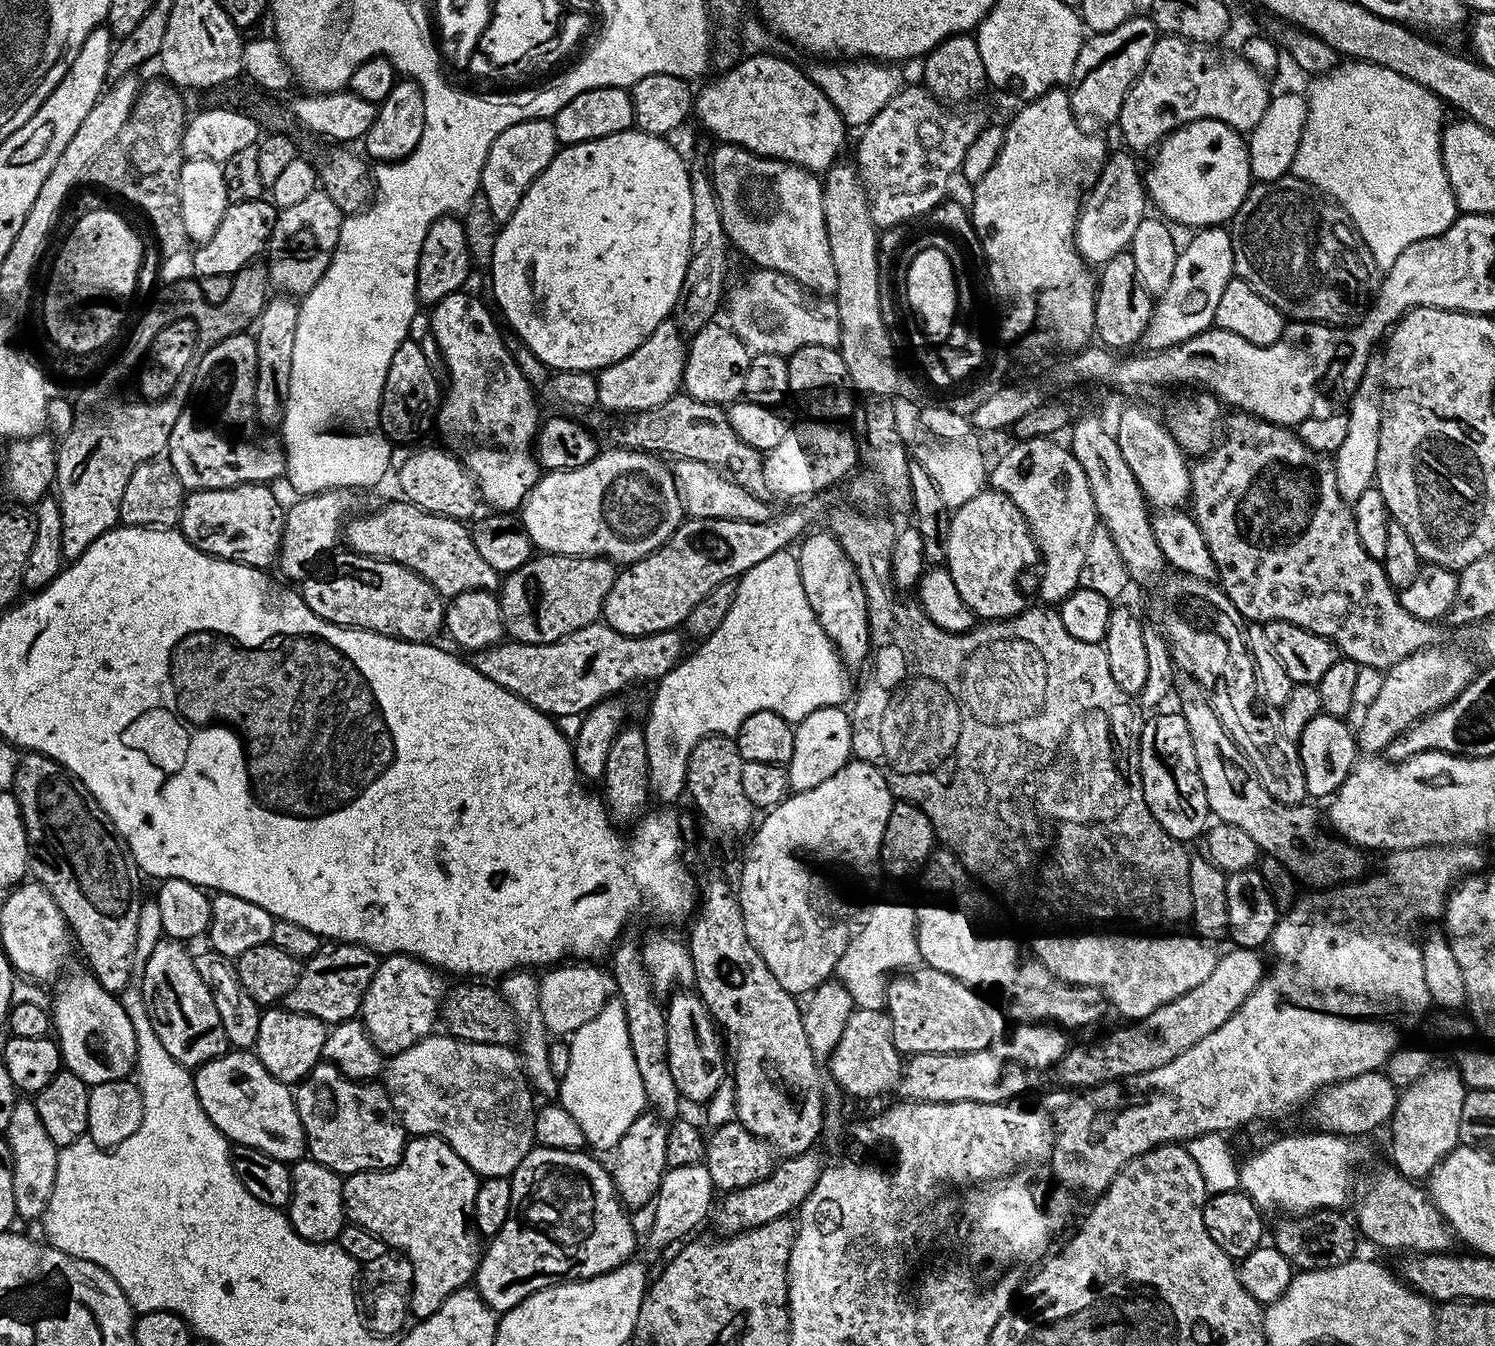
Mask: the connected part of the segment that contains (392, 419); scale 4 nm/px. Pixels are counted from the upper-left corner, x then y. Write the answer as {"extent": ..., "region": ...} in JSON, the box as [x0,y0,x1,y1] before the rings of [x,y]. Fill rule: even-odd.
{"extent":[380,339,442,445],"region":[[[406,339],[402,346],[398,346],[398,350],[394,350],[394,358],[390,358],[386,382],[380,395],[380,429],[389,441],[397,445],[408,444],[433,431],[442,399],[442,384],[436,380],[439,380],[438,373],[430,366],[430,362],[426,362],[419,339]]]}

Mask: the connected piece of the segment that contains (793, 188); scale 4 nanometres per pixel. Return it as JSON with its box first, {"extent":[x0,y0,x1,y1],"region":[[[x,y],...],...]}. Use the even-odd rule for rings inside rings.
{"extent":[710,142,835,293],"region":[[[724,142],[719,147],[712,160],[710,156],[710,171],[729,245],[735,251],[737,248],[742,255],[749,256],[754,263],[761,264],[764,268],[773,268],[816,292],[835,293],[834,258],[830,258],[830,240],[826,238],[826,218],[822,206],[824,185],[821,177],[796,164],[787,164],[785,160],[747,152],[736,144]]]}

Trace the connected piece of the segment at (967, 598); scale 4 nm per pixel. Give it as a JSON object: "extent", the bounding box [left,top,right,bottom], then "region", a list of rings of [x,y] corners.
{"extent":[945,488,1037,622],"region":[[[985,488],[952,512],[945,565],[958,594],[979,619],[988,622],[1009,620],[1024,611],[1026,601],[1016,583],[1019,582],[1020,575],[1027,570],[1028,564],[1035,565],[1037,560],[1036,539],[1032,537],[1026,518],[1022,518],[1022,510],[1018,510],[1018,506],[1014,506],[1014,502],[1006,498],[1006,494]]]}

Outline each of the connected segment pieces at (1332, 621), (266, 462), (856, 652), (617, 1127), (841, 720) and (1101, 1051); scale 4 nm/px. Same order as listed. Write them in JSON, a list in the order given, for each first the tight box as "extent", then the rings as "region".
[{"extent":[1190,410,1440,670],"region":[[[1239,410],[1227,417],[1222,428],[1222,439],[1213,447],[1207,456],[1197,459],[1191,465],[1192,495],[1190,497],[1190,512],[1196,517],[1196,525],[1202,530],[1202,538],[1206,538],[1206,546],[1210,550],[1210,558],[1214,558],[1214,566],[1218,577],[1219,587],[1230,598],[1230,602],[1239,610],[1245,621],[1254,624],[1269,624],[1272,620],[1282,622],[1294,622],[1294,626],[1302,626],[1322,638],[1332,641],[1337,649],[1347,659],[1366,667],[1374,667],[1381,670],[1393,668],[1398,662],[1410,658],[1410,654],[1422,651],[1423,648],[1431,648],[1439,645],[1440,632],[1435,623],[1414,618],[1407,610],[1402,610],[1398,599],[1397,589],[1386,578],[1383,563],[1370,554],[1358,542],[1358,534],[1354,526],[1354,518],[1349,503],[1338,494],[1338,478],[1336,477],[1336,466],[1331,455],[1315,452],[1298,439],[1291,427],[1283,424],[1271,424],[1269,420],[1263,420],[1252,416],[1249,412]]]},{"extent":[166,334,285,490],"region":[[[241,334],[222,338],[194,364],[196,373],[188,401],[184,404],[174,430],[170,430],[166,455],[174,466],[174,474],[185,490],[218,490],[239,484],[263,484],[285,475],[284,445],[275,435],[265,434],[256,418],[254,386],[256,385],[256,341],[251,335]]]},{"extent":[795,530,870,669],"region":[[[827,530],[809,531],[799,541],[799,548],[795,558],[802,590],[806,590],[806,602],[810,602],[810,610],[814,610],[826,638],[830,638],[841,660],[849,669],[856,668],[870,656],[866,594],[858,570],[854,570],[854,562],[850,562],[846,550],[842,550],[840,543]]]},{"extent":[558,1003,646,1150],"region":[[[613,1003],[606,1014],[586,1022],[586,1026],[578,1026],[578,1030],[572,1033],[567,1043],[570,1046],[570,1067],[564,1076],[559,1077],[558,1102],[572,1115],[574,1122],[578,1122],[589,1145],[593,1144],[596,1148],[608,1148],[608,1150],[615,1149],[622,1134],[630,1130],[630,1122],[634,1122],[634,1118],[638,1118],[646,1111],[642,1077],[638,1074],[638,1062],[630,1046],[630,1034],[628,1022],[624,1017],[623,1003]]]},{"extent":[786,707,852,793],"region":[[[843,707],[819,708],[795,725],[794,754],[786,765],[793,793],[808,791],[842,770],[852,756],[852,721]]]},{"extent":[1054,947,1266,1090],"region":[[[1231,947],[1217,959],[1213,973],[1203,984],[1188,990],[1174,1002],[1158,1007],[1146,1018],[1123,1025],[1124,1028],[1086,1047],[1069,1047],[1056,1065],[1054,1075],[1063,1087],[1083,1090],[1166,1066],[1222,1026],[1254,992],[1266,974],[1266,962],[1264,964],[1260,955],[1257,949]]]}]

